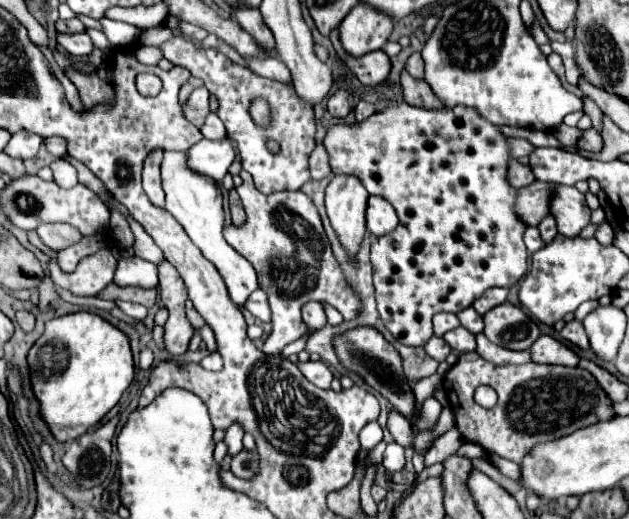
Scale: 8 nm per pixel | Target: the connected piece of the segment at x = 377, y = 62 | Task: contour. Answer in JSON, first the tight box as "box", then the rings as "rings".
{"box":[330,28,390,86],"rings":[[[334,28],[334,32],[330,32],[330,42],[334,44],[334,50],[338,52],[338,56],[346,62],[346,66],[354,72],[354,76],[362,84],[376,86],[376,84],[382,84],[382,80],[386,80],[386,76],[390,72],[390,58],[384,54],[384,50],[374,50],[364,56],[350,56],[348,52],[344,52],[344,48],[340,44],[338,28]]]}

